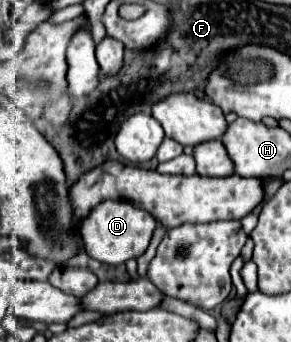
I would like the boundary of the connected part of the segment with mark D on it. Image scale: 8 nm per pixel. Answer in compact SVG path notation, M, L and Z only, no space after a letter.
M105 200L103 204L91 210L91 214L85 218L81 226L83 248L91 258L109 266L119 266L125 264L129 258L139 258L147 250L155 228L157 228L155 218L145 210L135 208L129 202Z

